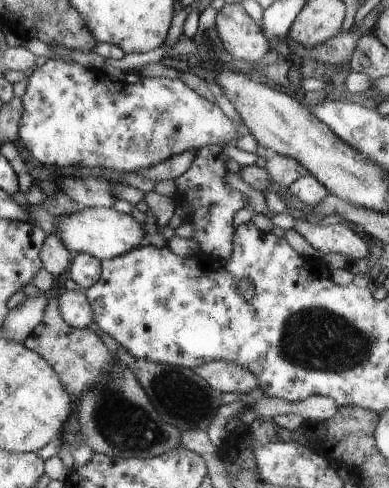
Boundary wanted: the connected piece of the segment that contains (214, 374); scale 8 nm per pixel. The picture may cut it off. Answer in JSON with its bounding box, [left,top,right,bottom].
[193,361,261,395]

